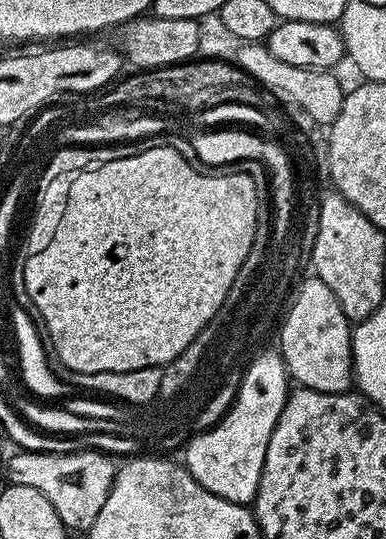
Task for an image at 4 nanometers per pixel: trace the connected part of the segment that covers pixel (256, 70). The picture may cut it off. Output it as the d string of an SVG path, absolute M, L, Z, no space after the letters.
M242 43L235 55L235 63L258 85L269 90L272 88L285 89L285 92L289 92L292 98L295 98L320 126L333 124L345 101L346 89L341 88L340 82L333 77L332 71L312 72L303 70L299 66L290 66L288 62L279 62L279 58L275 58L275 54L271 54L264 43Z

